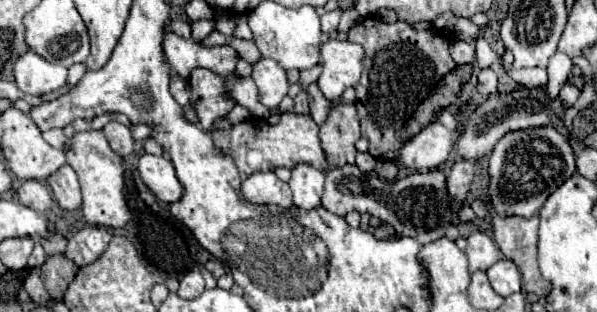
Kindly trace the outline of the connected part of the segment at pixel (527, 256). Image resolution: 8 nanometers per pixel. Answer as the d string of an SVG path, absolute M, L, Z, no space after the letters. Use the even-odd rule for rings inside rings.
M491 210L495 242L513 260L521 272L525 292L535 292L537 296L547 296L551 292L551 282L543 280L537 266L537 226L539 218L519 218L519 216L499 216Z

